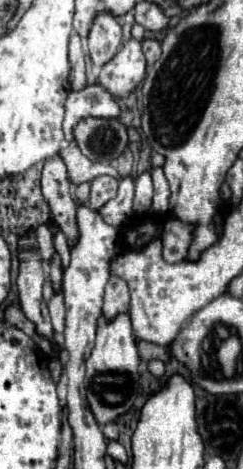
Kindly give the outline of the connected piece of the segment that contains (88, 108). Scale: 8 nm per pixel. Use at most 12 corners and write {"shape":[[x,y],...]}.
{"shape":[[99,83],[67,95],[63,133],[85,117],[119,117]]}

